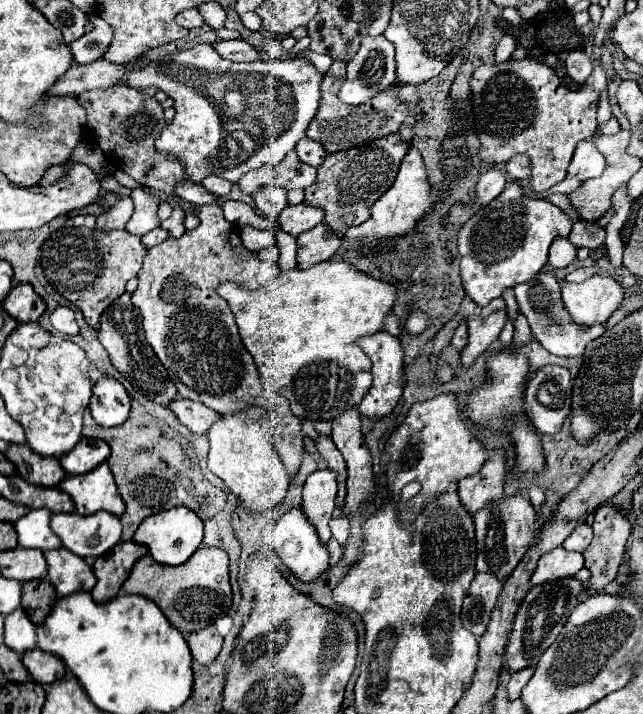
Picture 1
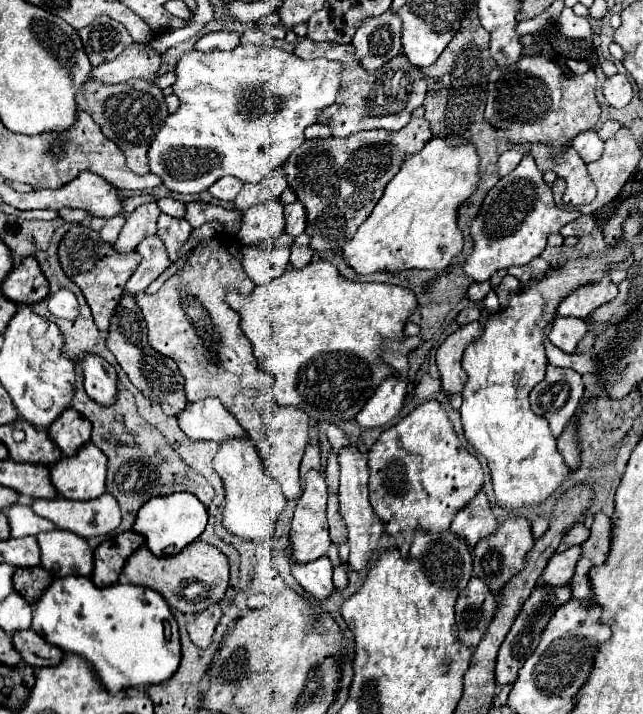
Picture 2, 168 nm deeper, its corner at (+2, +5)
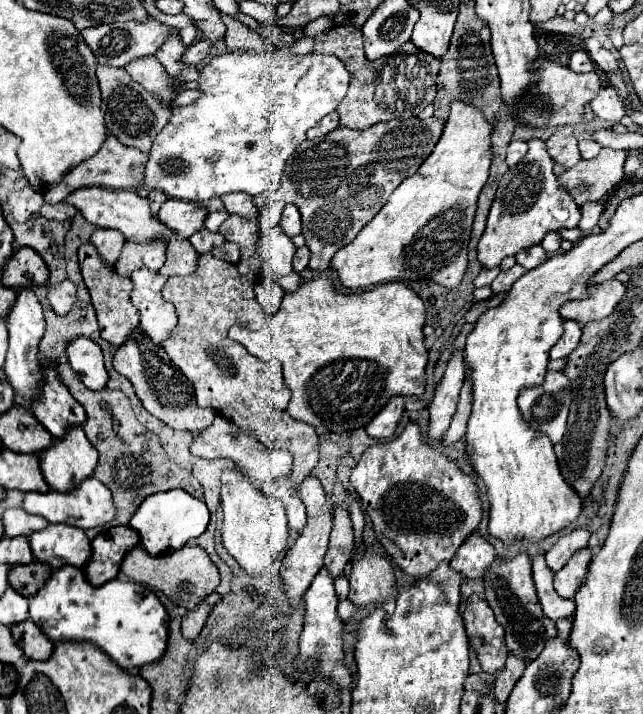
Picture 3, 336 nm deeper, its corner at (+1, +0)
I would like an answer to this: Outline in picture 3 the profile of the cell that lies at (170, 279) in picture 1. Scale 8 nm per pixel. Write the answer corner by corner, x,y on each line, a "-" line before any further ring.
201,254
197,272
193,272
193,276
167,278
161,296
177,310
177,328
161,346
171,362
193,384
197,404
201,404
201,408
213,408
241,428
251,430
251,434
267,448
287,450
293,456
291,472
283,478
265,482
263,492
285,504
289,528
301,532
305,526
305,504
299,498
297,488
319,460
319,436
313,426
289,416
287,404
291,392
283,382
281,364
277,360
261,362
249,354
243,344
227,336
233,324
269,318
253,294
253,284
241,278
233,262
215,258
213,254

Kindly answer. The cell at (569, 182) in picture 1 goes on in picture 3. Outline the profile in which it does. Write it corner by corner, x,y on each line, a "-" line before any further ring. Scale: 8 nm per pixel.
557,128
553,132
551,138
547,138
545,142
549,156
561,164
563,168
573,168
581,156
579,156
579,148
577,148
577,138
573,134
573,128

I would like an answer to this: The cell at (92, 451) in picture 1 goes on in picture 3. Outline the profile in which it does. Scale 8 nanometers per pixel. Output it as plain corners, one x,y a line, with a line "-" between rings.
45,368
43,398
33,404
35,418
51,432
53,438
65,438
67,430
85,424
83,406
57,380
57,372

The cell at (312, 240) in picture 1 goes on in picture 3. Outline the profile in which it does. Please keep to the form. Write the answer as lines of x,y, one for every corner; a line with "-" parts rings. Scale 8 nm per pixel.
307,246
297,248
295,258
293,258
293,270
295,270
295,272
301,272
301,270
307,268
307,264
309,264
309,248
307,248

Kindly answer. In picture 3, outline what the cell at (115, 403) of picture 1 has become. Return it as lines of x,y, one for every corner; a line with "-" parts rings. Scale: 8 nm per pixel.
75,338
73,342
69,342
67,346
67,358
71,368
79,374
81,382
89,388
89,390
101,390
105,388
109,376
107,370
103,366
103,354
101,348
89,340
89,338

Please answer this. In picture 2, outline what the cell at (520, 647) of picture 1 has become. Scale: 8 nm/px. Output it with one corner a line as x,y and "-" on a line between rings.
538,585
532,595
526,599
520,615
516,617
512,629
508,631
500,651
498,651
498,659
496,659
496,683
500,685
508,685
508,683
514,683
516,681
516,675
518,675
518,669
524,665
524,661
528,659
528,655
538,647
538,641
540,641
540,631
544,631
550,615
554,613
554,601
552,601
552,595
544,589
544,585

